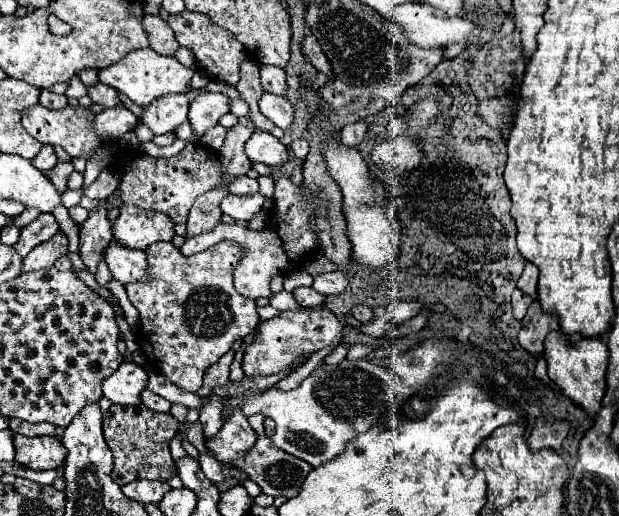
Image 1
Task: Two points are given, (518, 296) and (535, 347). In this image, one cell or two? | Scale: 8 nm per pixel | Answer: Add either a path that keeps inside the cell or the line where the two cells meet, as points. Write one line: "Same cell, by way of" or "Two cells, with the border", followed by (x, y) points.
Two cells, with the border (521, 321), (526, 316), (528, 307), (532, 304), (534, 298)

